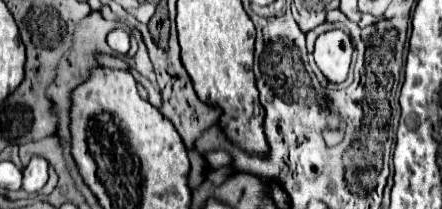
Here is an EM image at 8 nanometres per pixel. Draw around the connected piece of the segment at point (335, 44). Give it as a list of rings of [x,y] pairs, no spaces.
[[[330,30],[318,36],[314,62],[330,84],[340,84],[348,76],[348,58],[352,58],[350,36],[344,30]]]

